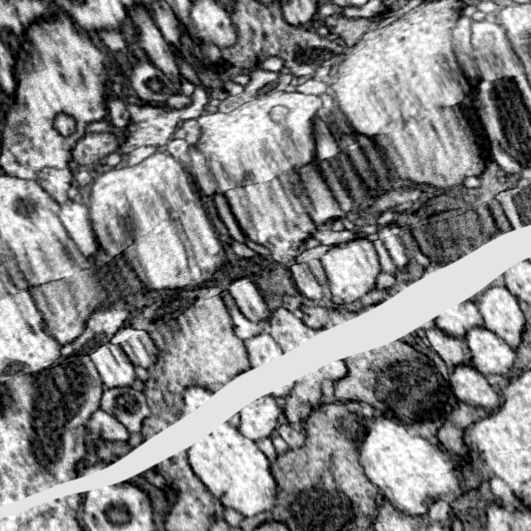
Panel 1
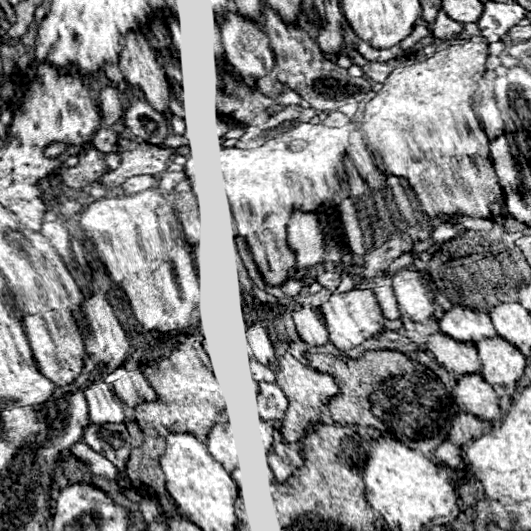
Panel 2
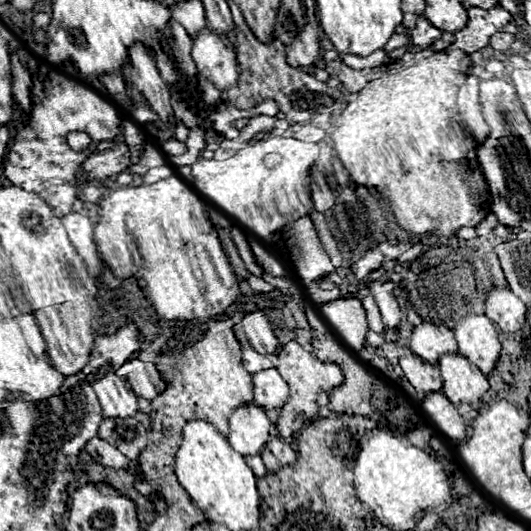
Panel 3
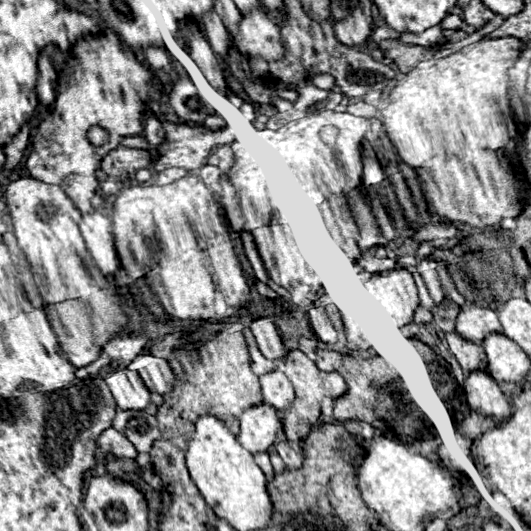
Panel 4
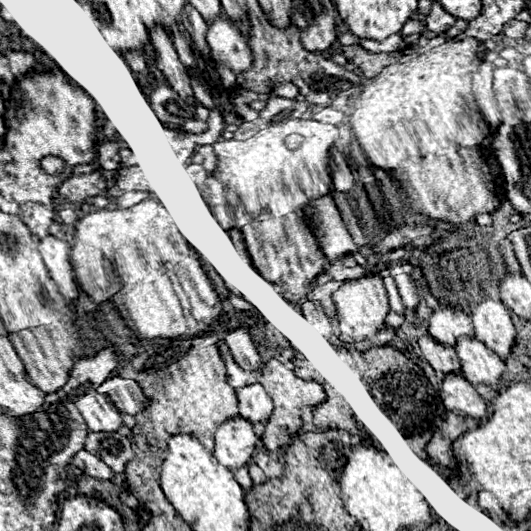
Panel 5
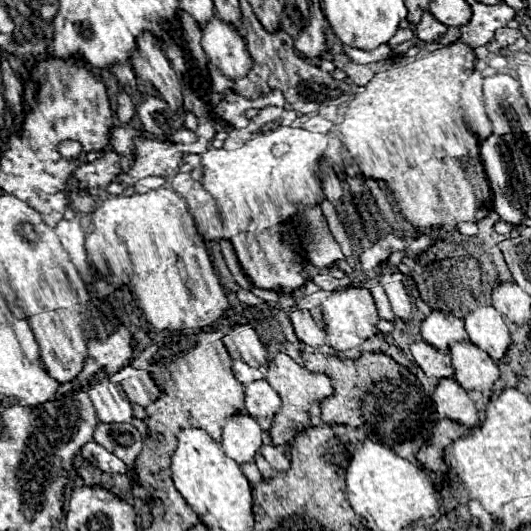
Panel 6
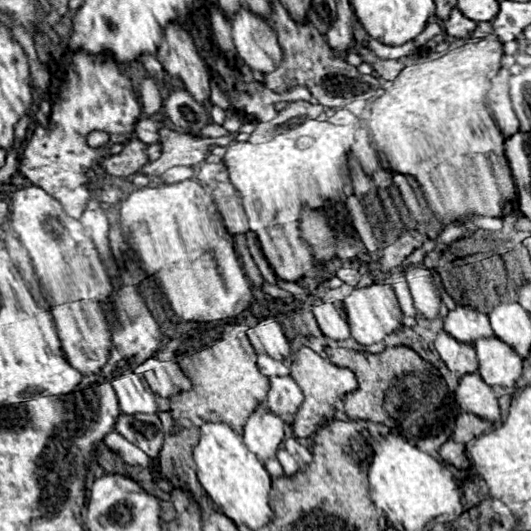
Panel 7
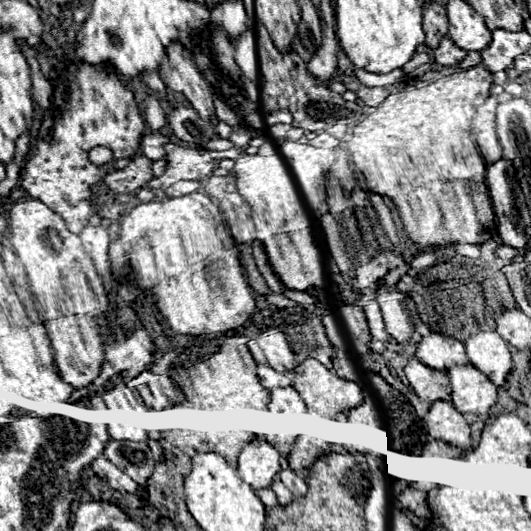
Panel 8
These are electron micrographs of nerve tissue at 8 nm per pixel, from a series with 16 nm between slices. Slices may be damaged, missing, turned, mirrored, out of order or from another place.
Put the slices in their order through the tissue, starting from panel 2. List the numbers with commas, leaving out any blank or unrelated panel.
2, 7, 8, 6, 3, 5, 1, 4

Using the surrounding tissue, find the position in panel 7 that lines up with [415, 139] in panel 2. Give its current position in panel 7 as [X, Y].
[425, 136]

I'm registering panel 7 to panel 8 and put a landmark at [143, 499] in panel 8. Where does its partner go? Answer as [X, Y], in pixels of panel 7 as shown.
[155, 471]

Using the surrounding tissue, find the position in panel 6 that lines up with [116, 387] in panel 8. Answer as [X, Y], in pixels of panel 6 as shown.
[100, 382]

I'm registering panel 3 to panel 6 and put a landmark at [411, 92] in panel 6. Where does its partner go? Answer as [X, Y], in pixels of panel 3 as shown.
[406, 98]

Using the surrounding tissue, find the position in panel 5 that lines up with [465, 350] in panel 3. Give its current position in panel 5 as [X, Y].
[482, 333]

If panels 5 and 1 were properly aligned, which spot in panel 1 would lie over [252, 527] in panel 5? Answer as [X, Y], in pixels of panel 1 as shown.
[277, 495]

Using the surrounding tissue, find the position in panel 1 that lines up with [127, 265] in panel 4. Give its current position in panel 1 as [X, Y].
[105, 246]

